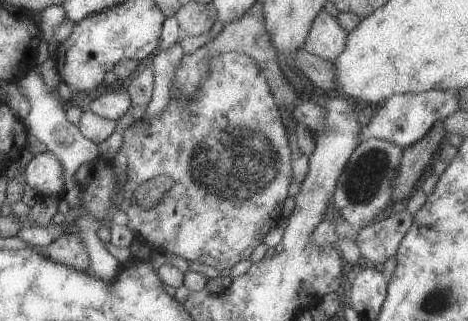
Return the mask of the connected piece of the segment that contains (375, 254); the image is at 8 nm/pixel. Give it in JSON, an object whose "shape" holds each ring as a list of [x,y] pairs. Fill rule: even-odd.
{"shape":[[[389,211],[376,221],[363,226],[356,235],[358,250],[364,258],[382,264],[395,256],[400,239],[411,225],[408,211]]]}

